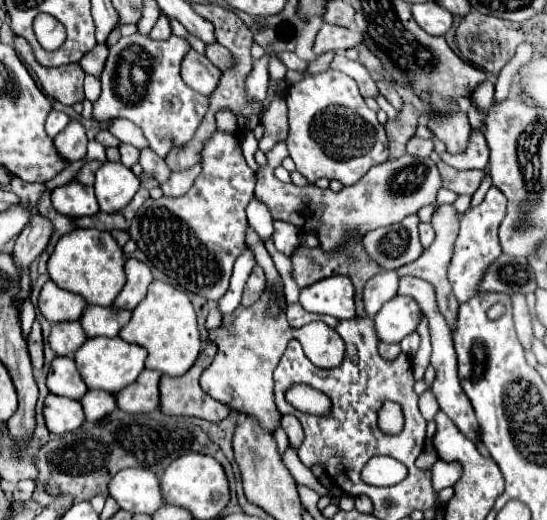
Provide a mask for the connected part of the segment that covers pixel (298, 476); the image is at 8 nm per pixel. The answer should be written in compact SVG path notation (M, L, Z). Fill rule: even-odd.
M291 447L287 449L287 453L285 453L285 457L283 457L283 463L287 465L287 469L291 471L291 475L295 477L295 481L297 481L299 485L307 485L307 487L315 490L320 496L327 496L332 503L337 504L336 499L331 496L329 490L317 483L317 479L315 479L315 475L311 473L311 469L307 469L307 467L299 461L297 453L295 453Z

